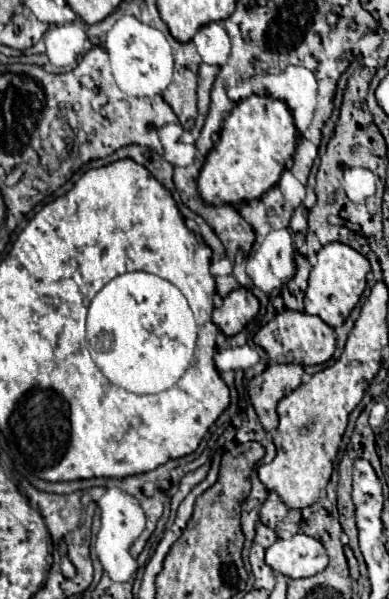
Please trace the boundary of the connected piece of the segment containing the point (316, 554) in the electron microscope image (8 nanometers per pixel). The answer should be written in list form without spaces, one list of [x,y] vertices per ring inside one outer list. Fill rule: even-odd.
[[[294,534],[290,540],[276,540],[266,550],[266,564],[288,578],[306,578],[328,566],[328,554],[320,540]]]

